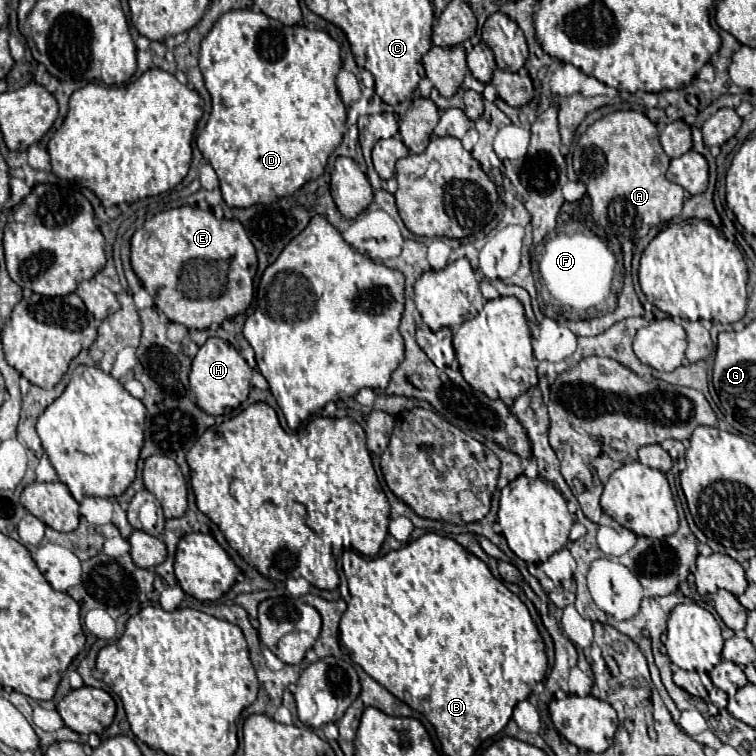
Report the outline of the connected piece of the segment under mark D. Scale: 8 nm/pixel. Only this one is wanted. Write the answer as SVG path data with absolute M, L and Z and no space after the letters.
M250 9L224 13L202 41L200 71L212 95L212 113L196 143L204 159L220 177L222 197L230 207L270 203L318 179L332 151L346 133L346 107L336 89L336 73L342 67L340 45L320 29L282 25L280 21Z

